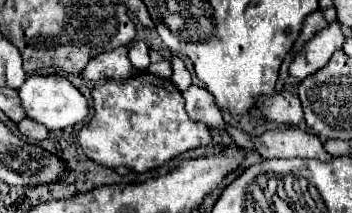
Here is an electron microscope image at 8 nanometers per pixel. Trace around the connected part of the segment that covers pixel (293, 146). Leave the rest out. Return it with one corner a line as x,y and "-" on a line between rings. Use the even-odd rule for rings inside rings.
226,125
226,131
237,146
257,150
263,158
317,158
321,162
333,158
315,134
299,128
275,128
255,138
230,125

